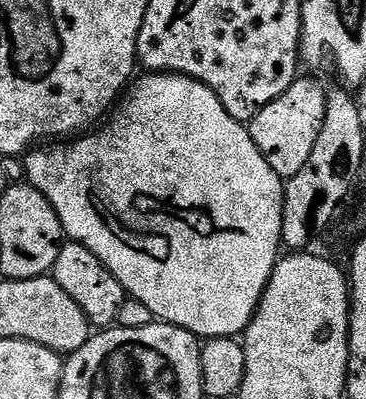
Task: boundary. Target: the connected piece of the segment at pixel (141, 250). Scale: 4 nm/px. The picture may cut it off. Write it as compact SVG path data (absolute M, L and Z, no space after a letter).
M148 74L145 77L140 89L128 101L125 99L119 105L120 113L113 118L112 124L105 123L97 136L90 134L77 139L72 142L77 144L69 148L52 146L49 152L34 150L25 155L22 163L28 175L25 176L27 183L37 188L48 199L50 206L54 206L54 214L58 214L62 222L65 237L73 244L86 246L86 250L90 250L90 254L94 254L94 258L98 258L98 262L102 262L102 266L106 266L106 270L118 278L125 293L131 299L142 302L142 306L146 306L146 310L150 310L157 321L193 332L198 338L239 337L254 318L276 262L282 256L285 181L272 169L270 162L266 162L252 141L251 131L224 109L220 99L206 85L179 74Z

